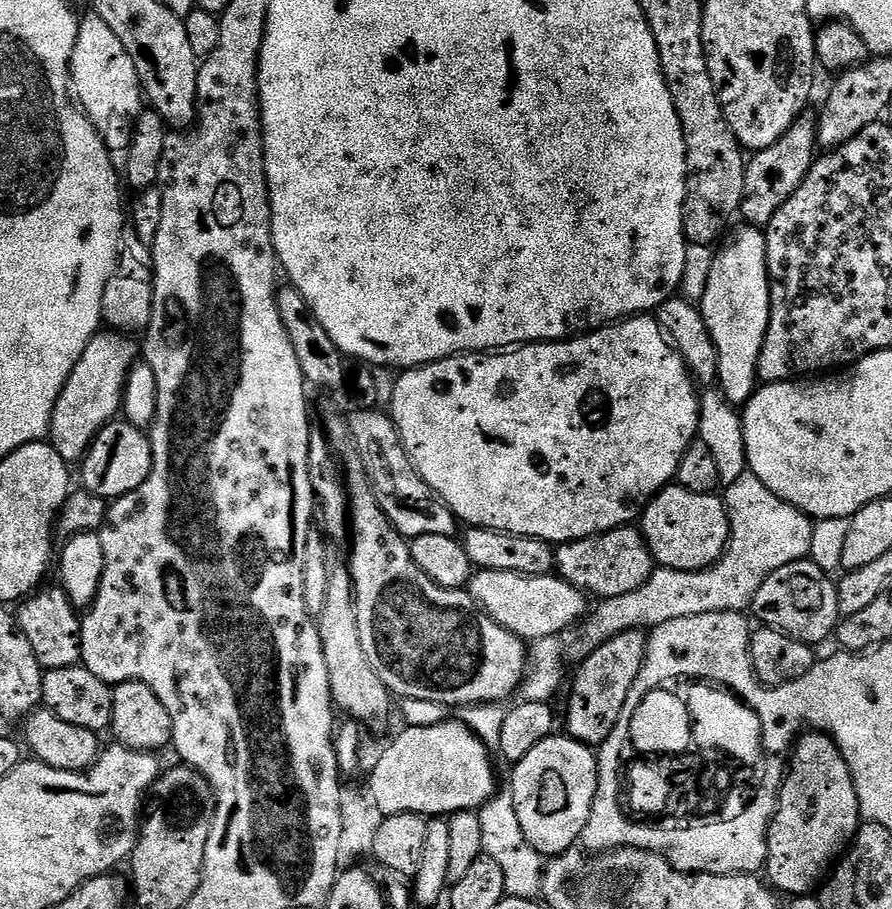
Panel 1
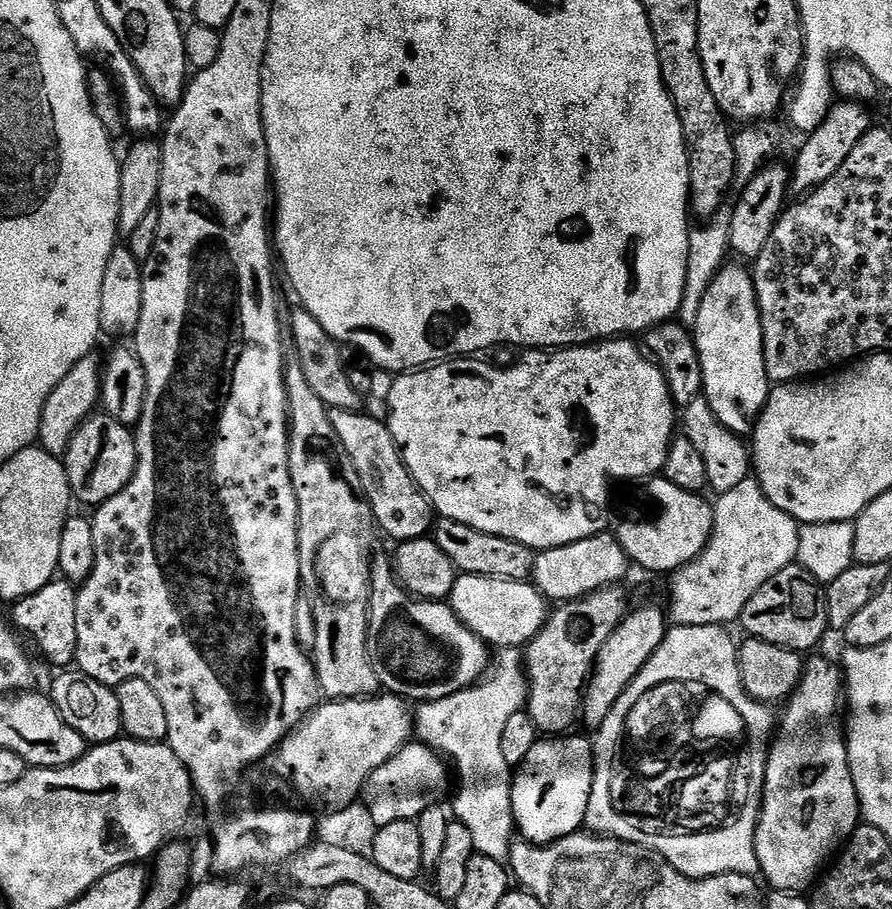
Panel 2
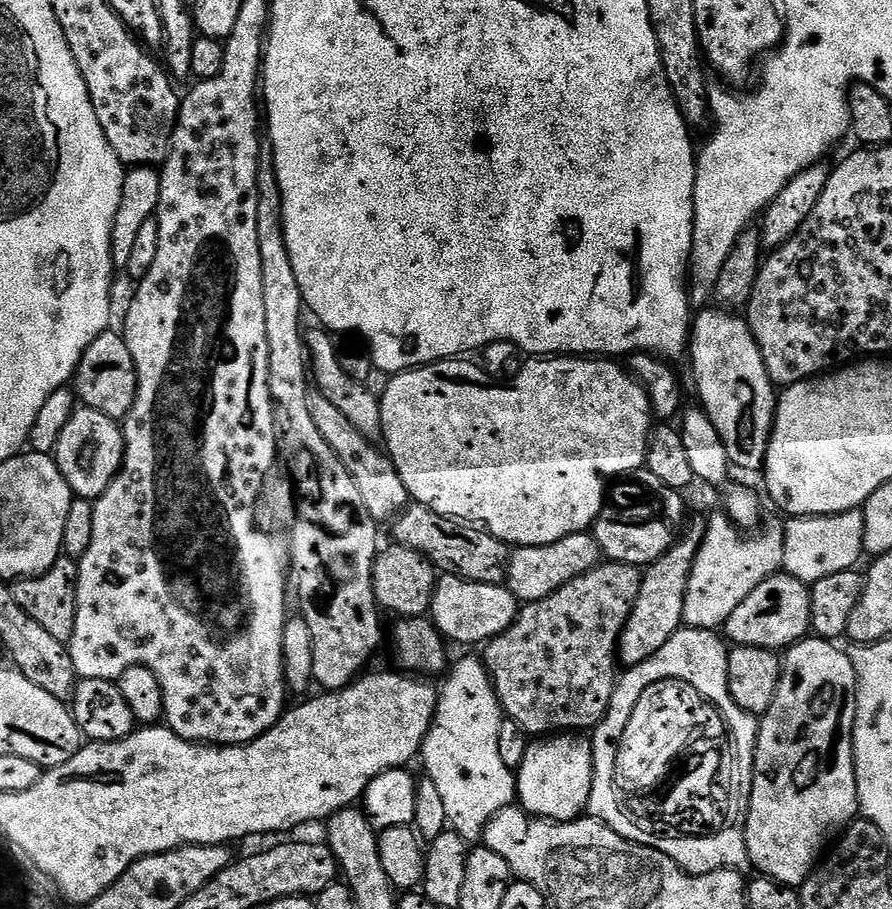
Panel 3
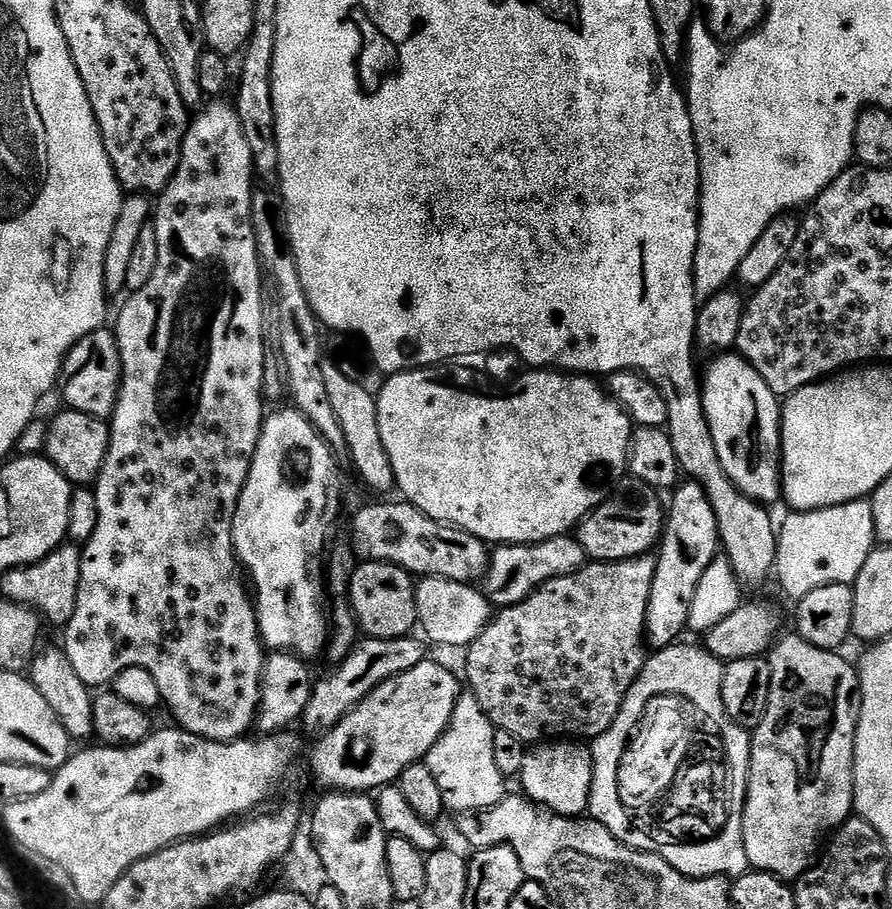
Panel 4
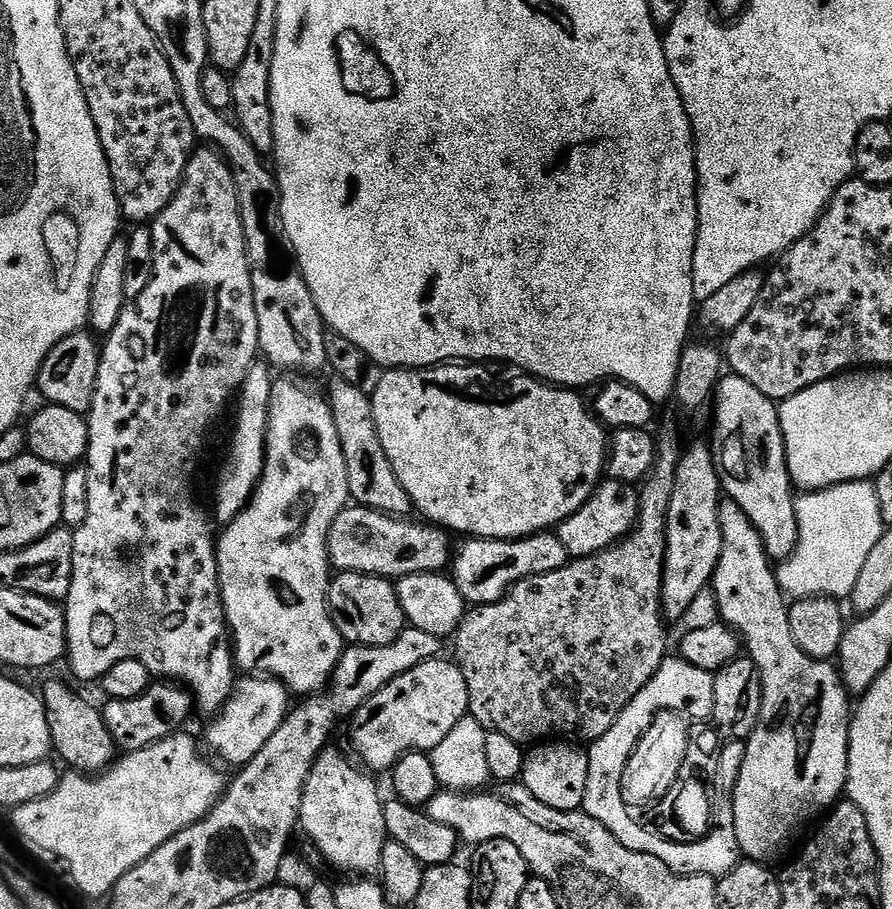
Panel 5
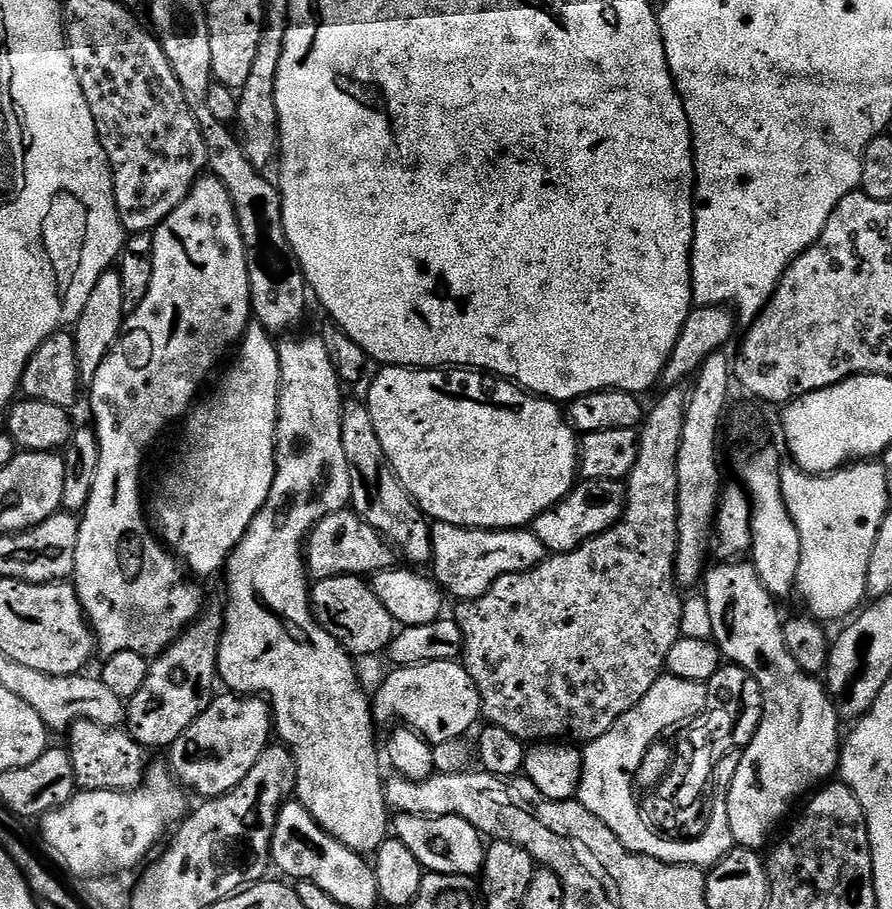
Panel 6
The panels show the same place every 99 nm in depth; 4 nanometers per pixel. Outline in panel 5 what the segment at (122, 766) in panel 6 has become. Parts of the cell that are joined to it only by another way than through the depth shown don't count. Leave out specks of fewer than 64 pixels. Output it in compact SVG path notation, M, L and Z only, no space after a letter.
M60 680L45 682L42 699L50 722L52 751L69 764L69 769L81 774L99 774L112 767L118 749L114 738L110 738L110 730L106 730L104 713L99 707L95 708L90 701L83 700L70 685Z

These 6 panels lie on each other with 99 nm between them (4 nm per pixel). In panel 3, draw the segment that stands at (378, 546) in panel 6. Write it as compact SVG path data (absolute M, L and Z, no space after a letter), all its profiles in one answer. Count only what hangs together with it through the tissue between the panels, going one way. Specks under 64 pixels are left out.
M413 503L391 521L391 539L422 554L436 565L441 573L461 576L464 580L479 584L503 585L508 579L509 545L492 536L479 526L452 520L437 512L431 512L421 504Z

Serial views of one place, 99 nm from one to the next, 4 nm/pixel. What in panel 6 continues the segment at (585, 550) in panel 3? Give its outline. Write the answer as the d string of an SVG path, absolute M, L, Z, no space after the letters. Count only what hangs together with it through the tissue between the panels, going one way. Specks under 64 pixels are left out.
M432 524L431 575L449 597L463 602L478 598L506 574L529 572L546 559L544 543L528 528L459 528L453 524Z

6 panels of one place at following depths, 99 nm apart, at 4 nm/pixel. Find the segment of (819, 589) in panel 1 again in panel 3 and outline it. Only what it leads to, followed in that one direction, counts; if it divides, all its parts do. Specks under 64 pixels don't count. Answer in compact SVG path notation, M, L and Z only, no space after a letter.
M777 574L766 578L766 582L762 582L762 586L758 586L758 590L754 590L750 598L730 614L722 629L723 635L741 648L787 650L812 632L811 597L811 587L799 576Z

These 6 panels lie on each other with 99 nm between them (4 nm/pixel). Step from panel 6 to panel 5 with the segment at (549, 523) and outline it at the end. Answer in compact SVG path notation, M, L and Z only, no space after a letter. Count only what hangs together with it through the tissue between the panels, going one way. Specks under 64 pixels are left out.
M609 479L597 487L591 498L578 511L559 524L555 534L562 546L566 546L569 557L593 556L624 539L632 531L639 509L639 491L633 485Z

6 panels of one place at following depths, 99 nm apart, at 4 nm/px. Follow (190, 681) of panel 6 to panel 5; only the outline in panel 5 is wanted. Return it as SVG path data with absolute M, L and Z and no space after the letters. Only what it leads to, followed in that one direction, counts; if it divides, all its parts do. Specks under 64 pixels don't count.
M156 682L138 698L109 699L107 703L102 708L106 730L110 730L110 738L114 738L117 749L124 754L137 752L162 742L168 736L177 735L183 729L180 727L187 722L188 715L194 712L192 693L176 682Z

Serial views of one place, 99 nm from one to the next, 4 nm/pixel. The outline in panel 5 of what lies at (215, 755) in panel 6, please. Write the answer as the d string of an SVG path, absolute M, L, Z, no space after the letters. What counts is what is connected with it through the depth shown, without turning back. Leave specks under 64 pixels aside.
M259 674L241 679L232 690L232 697L224 704L224 709L211 721L208 728L208 744L228 764L243 766L249 764L270 742L274 730L284 724L290 711L290 693L281 680L274 680Z

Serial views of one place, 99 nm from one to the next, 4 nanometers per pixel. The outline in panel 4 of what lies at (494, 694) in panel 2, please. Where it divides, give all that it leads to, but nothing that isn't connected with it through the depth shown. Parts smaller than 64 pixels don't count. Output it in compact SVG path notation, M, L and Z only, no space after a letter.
M462 694L454 706L454 714L448 729L440 735L440 741L428 751L426 763L430 774L442 790L445 809L453 813L479 812L492 808L506 795L506 777L494 763L495 726L486 718L482 706L470 694Z

